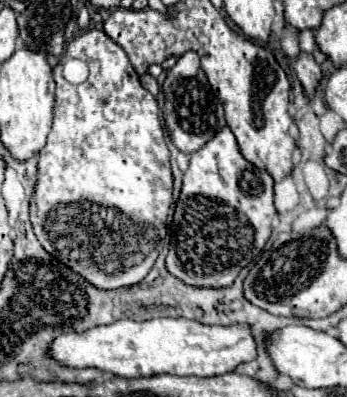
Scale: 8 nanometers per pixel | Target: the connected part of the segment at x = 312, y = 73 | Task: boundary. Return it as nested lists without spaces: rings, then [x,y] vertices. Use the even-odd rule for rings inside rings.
[[[300,52],[298,58],[294,60],[294,70],[298,74],[298,80],[302,82],[306,94],[314,94],[320,78],[322,78],[322,72],[320,72],[320,64],[314,60],[314,56],[310,52]]]

